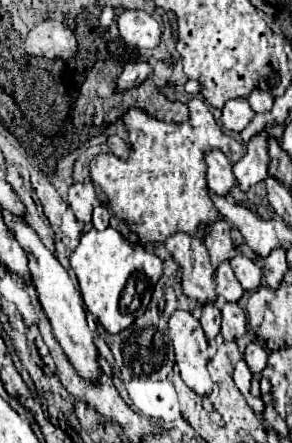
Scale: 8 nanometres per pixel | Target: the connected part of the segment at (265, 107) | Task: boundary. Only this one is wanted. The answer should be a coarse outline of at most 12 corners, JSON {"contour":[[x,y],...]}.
{"contour":[[254,90],[248,102],[254,112],[270,112],[274,98]]}

